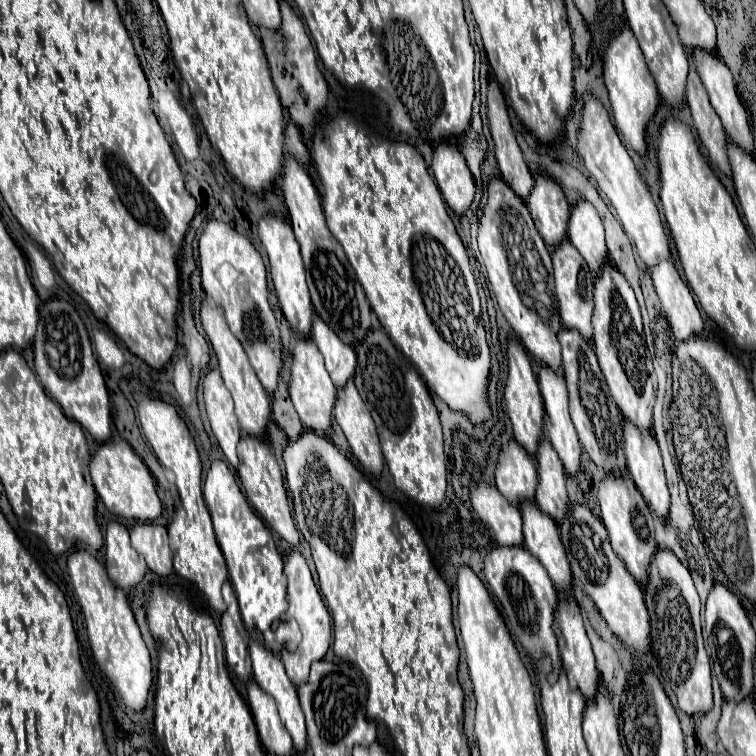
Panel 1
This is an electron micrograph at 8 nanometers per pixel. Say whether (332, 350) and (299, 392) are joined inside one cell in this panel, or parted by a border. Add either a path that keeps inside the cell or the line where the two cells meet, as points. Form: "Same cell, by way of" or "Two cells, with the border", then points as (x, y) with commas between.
Two cells, with the border (309, 337), (320, 350), (321, 356), (323, 356), (325, 361), (325, 368), (328, 370), (329, 376), (332, 378), (333, 384), (337, 387), (338, 391)

